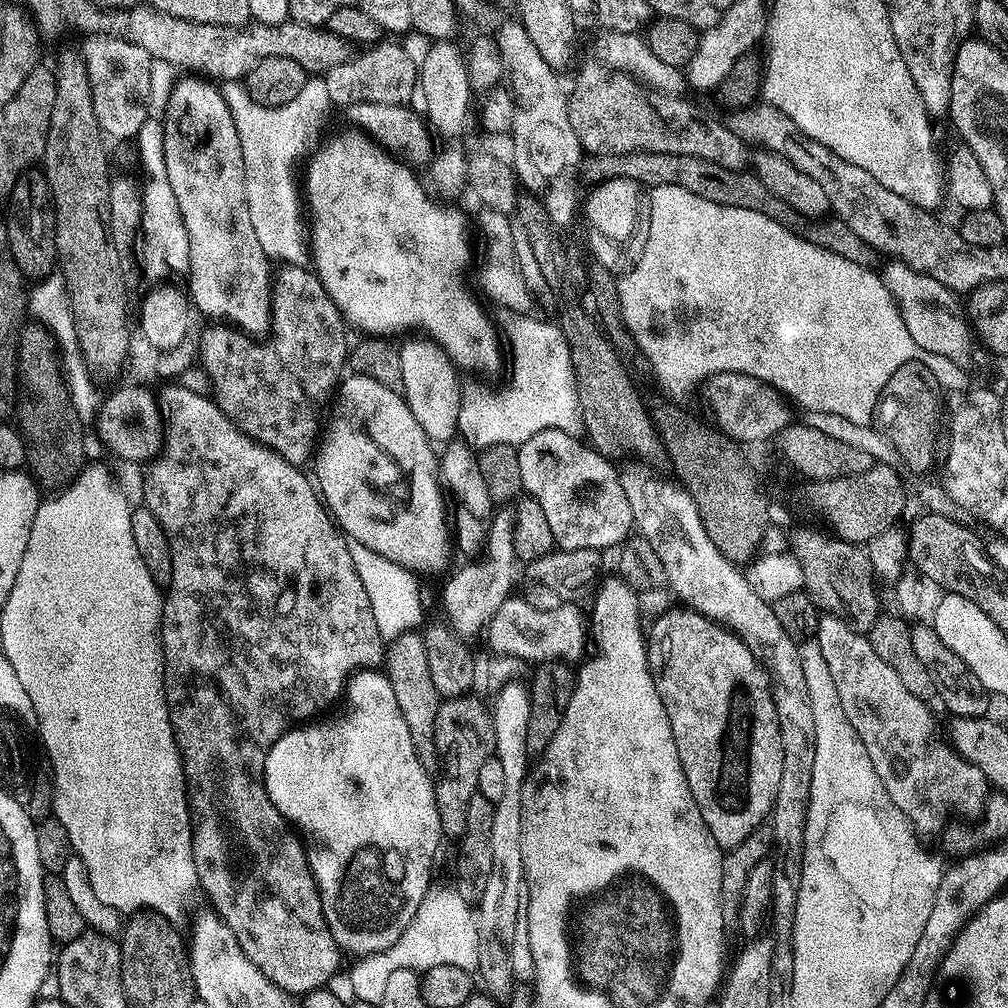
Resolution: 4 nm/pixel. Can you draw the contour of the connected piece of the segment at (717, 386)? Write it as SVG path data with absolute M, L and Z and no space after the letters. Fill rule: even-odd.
M738 371L719 372L708 378L704 390L717 420L717 427L737 443L760 442L770 437L773 439L791 423L792 416L784 412L786 400L783 393L775 385L762 382L753 375Z

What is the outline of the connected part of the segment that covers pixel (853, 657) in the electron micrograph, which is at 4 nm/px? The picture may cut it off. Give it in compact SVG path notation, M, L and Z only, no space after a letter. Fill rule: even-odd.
M824 614L820 616L820 625L816 628L814 639L822 650L822 658L826 658L826 666L830 666L834 686L838 689L838 702L842 702L842 711L846 713L850 726L854 726L862 746L866 746L866 754L870 754L870 762L882 786L886 786L886 793L890 794L913 829L921 837L927 838L938 835L947 826L951 816L957 816L960 820L972 820L968 822L979 821L990 799L987 778L978 766L959 756L941 733L941 737L936 733L936 720L928 709L929 705L906 690L906 685L899 680L894 669L882 662L882 658L878 658L867 635L855 632L842 618Z

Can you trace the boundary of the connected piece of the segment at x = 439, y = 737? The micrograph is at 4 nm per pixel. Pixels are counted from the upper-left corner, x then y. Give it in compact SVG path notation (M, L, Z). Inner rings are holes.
M475 694L445 699L438 706L437 718L434 720L434 742L438 763L444 769L440 780L435 781L436 805L440 819L440 831L445 837L459 838L466 830L466 810L470 798L478 795L478 770L482 762L493 755L495 746L494 722L489 705L483 704Z

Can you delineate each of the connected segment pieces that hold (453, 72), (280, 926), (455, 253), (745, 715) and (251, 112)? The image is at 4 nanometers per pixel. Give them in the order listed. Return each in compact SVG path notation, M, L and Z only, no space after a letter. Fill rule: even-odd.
M453 39L433 41L418 64L418 88L426 106L427 123L437 135L440 133L446 138L454 138L463 132L472 97L467 61L456 43Z
M172 382L167 386L169 388L164 388L161 392L158 392L160 415L164 417L164 442L159 456L155 457L147 465L147 468L149 468L148 473L144 476L144 500L142 500L142 504L143 507L150 510L150 514L154 514L154 518L158 518L158 523L162 526L162 530L166 530L166 538L170 542L170 554L172 555L172 580L166 586L167 592L163 597L164 612L160 616L160 645L164 647L164 700L168 704L168 720L172 724L172 733L180 751L180 762L184 767L184 786L188 793L188 811L192 814L192 857L196 867L196 878L199 887L201 889L204 887L205 894L212 899L211 907L220 913L220 919L223 920L224 924L230 926L234 938L238 938L238 946L242 946L246 958L250 958L250 962L254 962L254 966L258 966L258 970L262 970L262 974L266 974L266 978L270 978L270 982L274 982L274 986L278 986L283 992L305 994L314 991L316 988L325 987L329 983L327 980L340 968L342 949L324 923L320 891L316 885L312 868L308 864L305 841L293 831L288 821L285 820L284 815L274 806L274 802L270 802L270 798L266 794L264 789L264 760L268 757L268 751L272 749L276 739L283 732L287 732L293 722L304 722L309 718L319 717L316 715L319 712L326 711L328 704L334 703L339 696L341 699L342 693L345 691L346 685L353 673L357 670L379 669L385 663L386 642L378 634L378 622L374 622L374 610L370 606L370 598L366 594L366 586L362 586L362 578L358 578L358 570L354 570L354 558L350 558L347 539L342 535L328 508L325 507L325 503L318 495L313 481L307 476L308 481L300 473L303 471L297 465L286 462L286 458L282 458L277 452L270 450L264 444L251 440L245 432L240 431L235 424L230 422L230 418L226 418L226 414L222 414L222 410L217 406L216 401L212 399L211 395L204 393L203 396L202 393L195 392L192 388L183 388L180 382Z
M351 131L344 132L341 136L332 136L320 149L317 147L307 157L306 165L308 164L308 169L302 172L302 196L306 201L306 220L310 225L310 264L317 278L322 282L326 294L330 294L330 298L338 306L341 314L344 315L345 321L351 327L353 324L354 327L361 328L364 334L367 334L369 337L392 338L395 337L395 332L408 332L411 328L421 328L424 331L421 333L428 338L432 338L436 334L442 334L443 336L436 343L439 343L444 337L454 338L452 358L454 358L456 364L462 362L464 364L486 366L487 368L492 364L502 364L502 356L498 348L492 344L492 335L497 332L495 327L482 326L477 323L473 328L460 328L464 324L464 312L460 309L463 304L473 312L473 317L479 318L485 315L486 312L486 308L483 308L472 297L472 292L468 289L468 280L464 277L464 271L472 264L472 240L468 237L467 214L460 208L443 208L442 205L435 204L428 197L427 190L420 185L419 178L403 164L405 163L403 159L397 158L391 151L381 147L380 144L363 131Z
M677 607L662 613L653 622L652 629L647 629L648 669L654 678L658 698L662 698L666 706L666 718L670 718L670 730L674 730L674 746L678 746L678 758L682 762L686 782L690 782L690 794L694 794L694 802L698 802L698 810L702 810L702 818L710 834L714 834L714 842L718 842L721 850L727 850L738 846L742 838L749 836L754 829L761 827L769 819L772 803L778 794L778 782L782 782L782 734L778 730L778 714L774 710L772 682L768 678L768 673L754 658L754 654L750 654L746 645L723 624L718 624L701 613L692 611L689 607Z
M316 74L309 78L298 98L294 98L294 102L286 102L286 106L262 106L254 102L247 87L240 82L225 83L222 91L234 118L234 126L239 128L242 138L248 209L250 222L254 222L254 234L258 234L258 242L269 258L281 256L287 265L303 265L306 260L306 228L302 223L302 196L298 191L298 172L295 168L296 160L303 161L313 147L312 139L318 132L320 122L334 108L323 75Z

